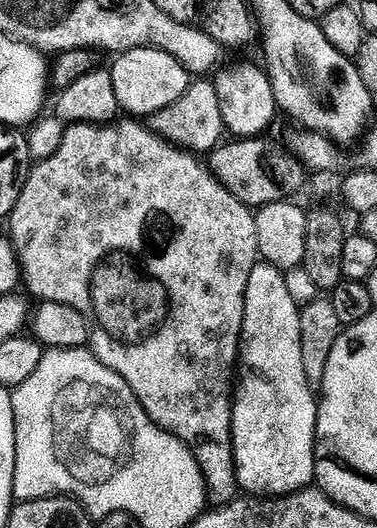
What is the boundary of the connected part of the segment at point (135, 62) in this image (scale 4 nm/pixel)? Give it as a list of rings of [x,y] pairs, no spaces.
[[[139,46],[136,50],[128,50],[117,55],[110,75],[112,84],[116,84],[116,100],[123,111],[130,116],[149,116],[167,110],[184,92],[192,81],[175,58],[163,50],[153,50],[147,46]]]

